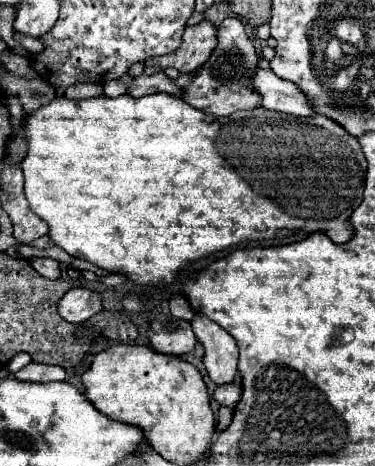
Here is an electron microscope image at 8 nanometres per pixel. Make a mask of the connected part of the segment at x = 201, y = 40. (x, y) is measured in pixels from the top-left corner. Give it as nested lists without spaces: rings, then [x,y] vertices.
[[[200,21],[198,25],[184,29],[182,43],[172,55],[146,59],[146,65],[158,65],[162,69],[170,65],[182,73],[192,73],[208,61],[216,45],[218,39],[216,39],[214,25],[210,21]]]

